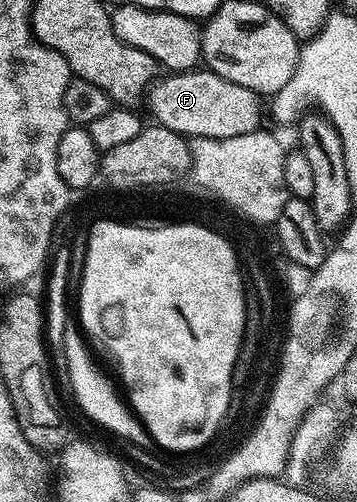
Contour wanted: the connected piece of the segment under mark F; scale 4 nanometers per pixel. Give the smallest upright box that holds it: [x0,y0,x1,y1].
[149,70,265,139]

